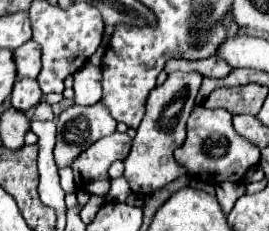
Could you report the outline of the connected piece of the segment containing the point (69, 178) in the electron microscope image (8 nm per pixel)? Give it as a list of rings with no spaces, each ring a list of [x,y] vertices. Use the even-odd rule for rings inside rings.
[[[65,167],[63,169],[58,169],[58,174],[60,177],[60,186],[66,193],[75,192],[76,191],[76,183],[74,181],[74,176],[72,173],[72,169],[70,167]]]

